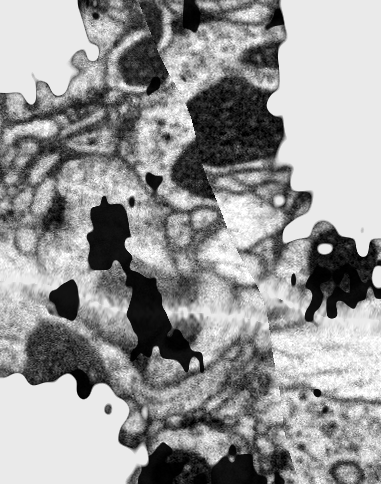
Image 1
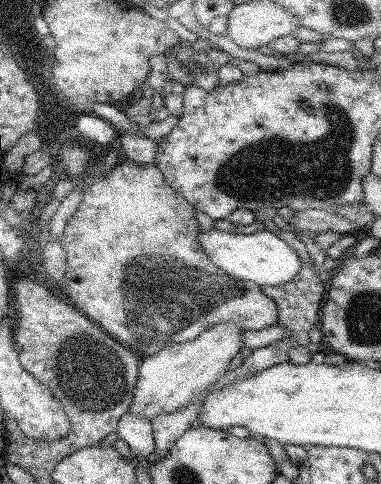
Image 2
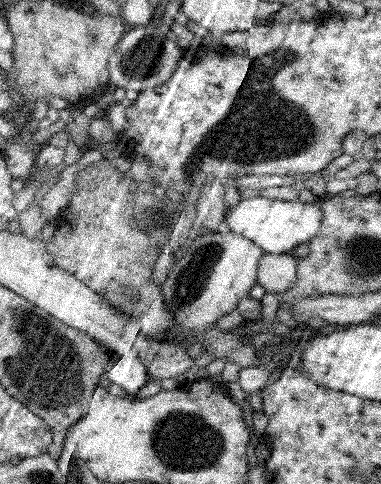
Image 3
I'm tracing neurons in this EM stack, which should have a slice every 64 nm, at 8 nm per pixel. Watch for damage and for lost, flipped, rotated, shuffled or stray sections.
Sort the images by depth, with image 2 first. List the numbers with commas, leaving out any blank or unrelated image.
2, 1, 3

